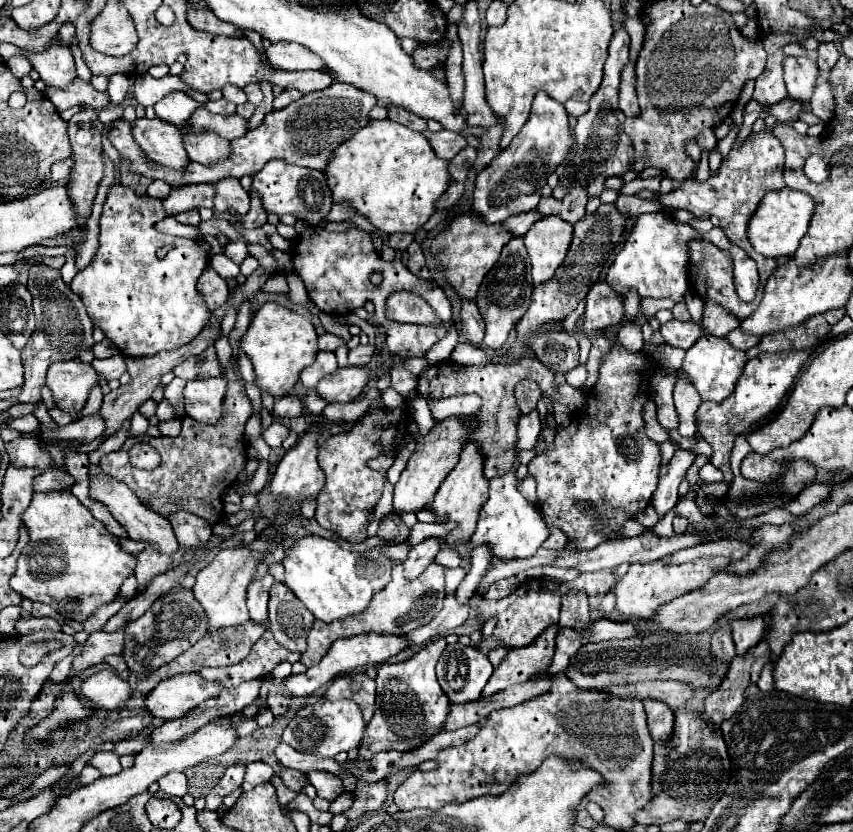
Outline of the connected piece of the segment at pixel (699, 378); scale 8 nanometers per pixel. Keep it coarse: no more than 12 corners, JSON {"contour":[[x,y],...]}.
{"contour":[[700,337],[682,371],[702,401],[732,395],[746,353],[724,337]]}

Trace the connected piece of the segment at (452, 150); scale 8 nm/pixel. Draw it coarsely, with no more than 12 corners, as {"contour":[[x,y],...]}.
{"contour":[[442,129],[424,131],[440,159],[456,155],[468,145],[464,135]]}

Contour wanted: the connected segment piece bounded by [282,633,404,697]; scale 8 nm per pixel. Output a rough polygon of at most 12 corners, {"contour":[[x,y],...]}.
{"contour":[[398,635],[338,639],[306,673],[282,687],[306,697],[336,675],[380,665],[404,649]]}

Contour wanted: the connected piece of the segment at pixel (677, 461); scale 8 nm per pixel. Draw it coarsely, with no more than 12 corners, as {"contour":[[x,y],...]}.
{"contour":[[678,449],[660,467],[652,507],[660,517],[674,509],[678,485],[696,455]]}

